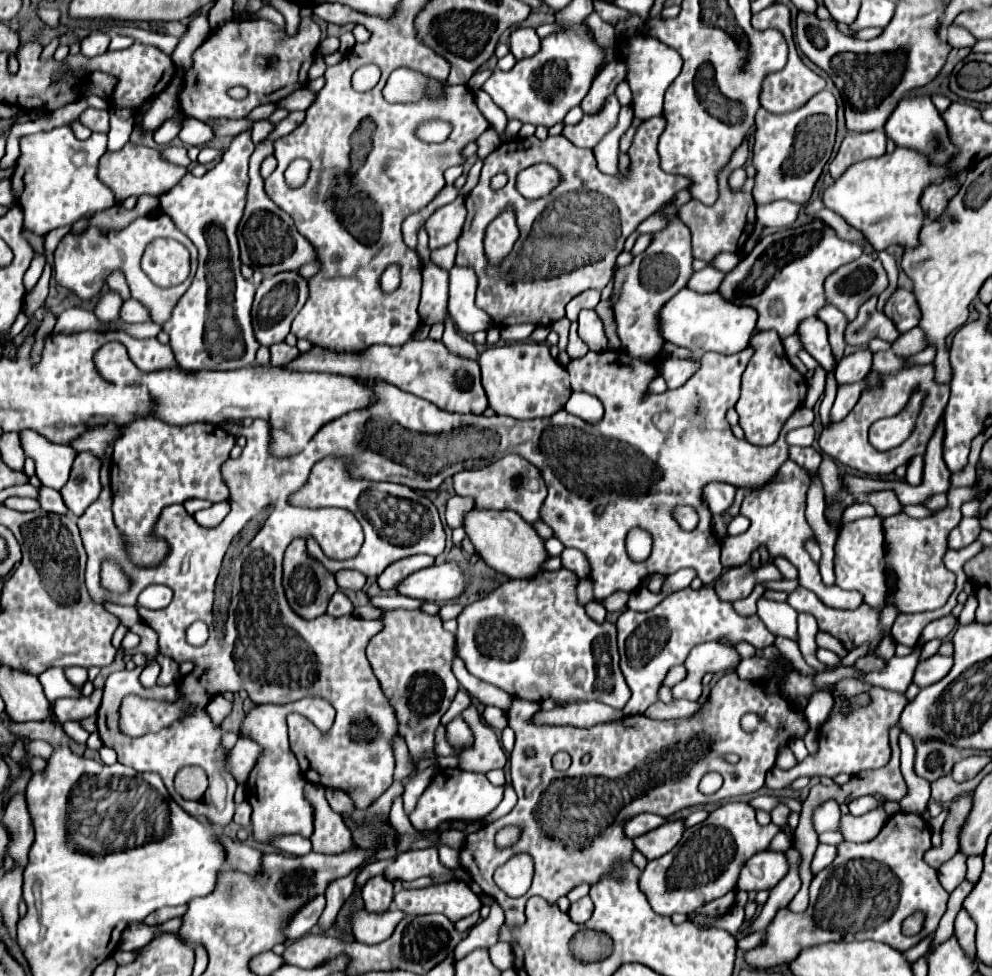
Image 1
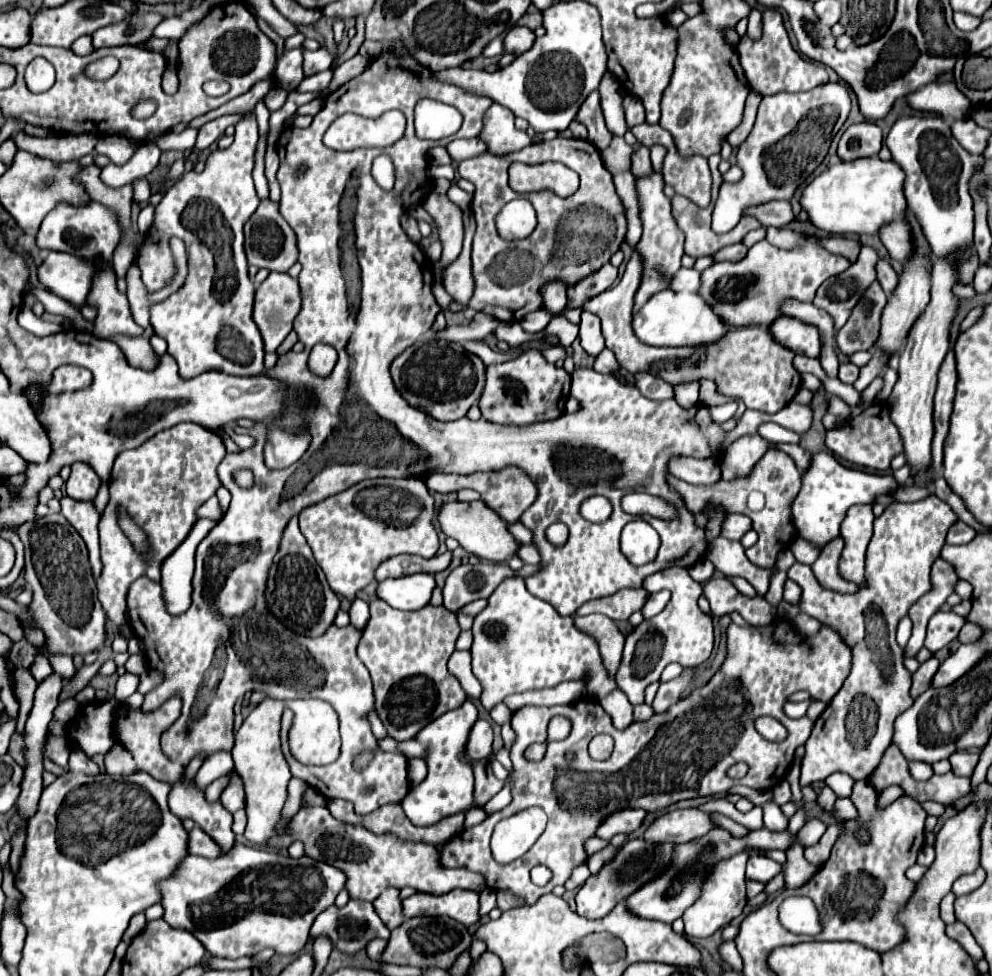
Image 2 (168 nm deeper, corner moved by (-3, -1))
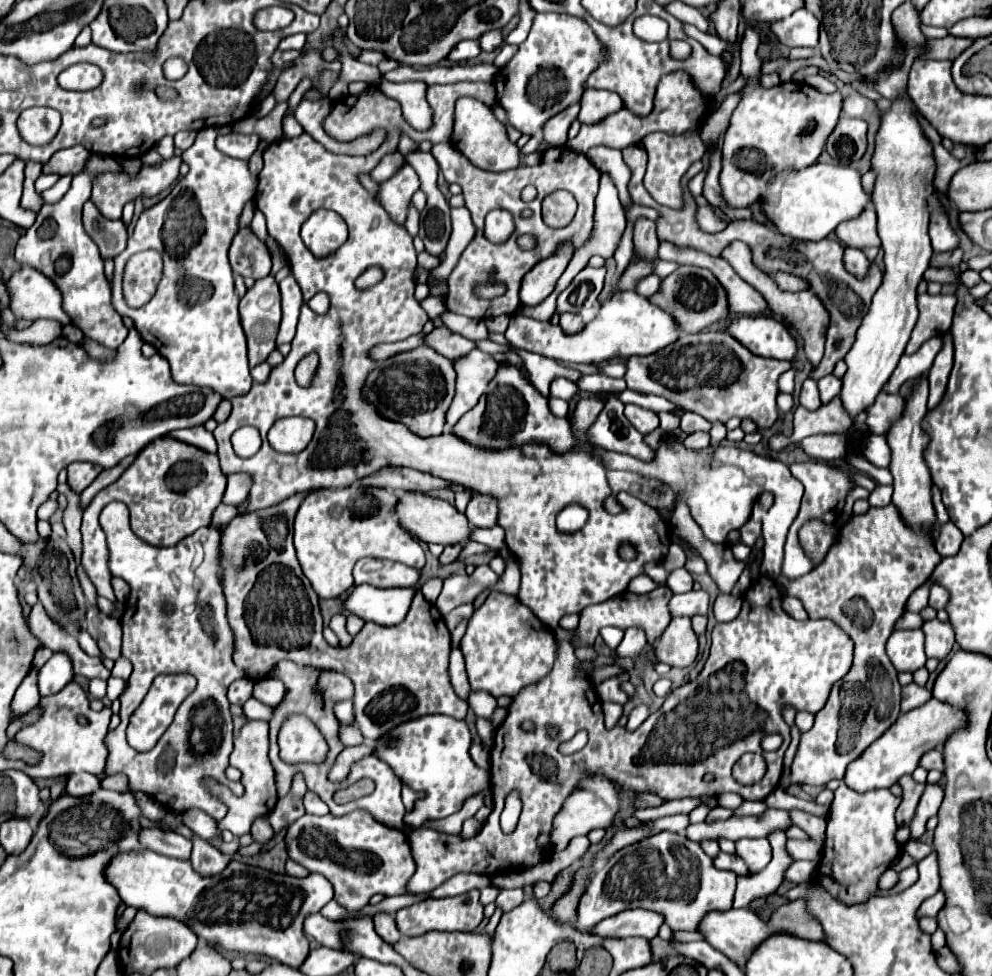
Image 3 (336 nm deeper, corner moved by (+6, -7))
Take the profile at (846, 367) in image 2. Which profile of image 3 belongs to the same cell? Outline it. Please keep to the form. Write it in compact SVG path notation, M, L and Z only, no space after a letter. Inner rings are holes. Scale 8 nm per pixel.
M829 373L829 375L825 375L825 377L821 377L819 379L819 393L821 393L821 401L823 403L827 403L827 401L831 401L835 395L839 395L841 393L841 379L839 377L835 377L833 373Z

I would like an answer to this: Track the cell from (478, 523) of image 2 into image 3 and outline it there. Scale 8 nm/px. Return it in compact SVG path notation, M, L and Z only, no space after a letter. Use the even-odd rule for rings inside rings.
M399 493L399 521L403 521L403 527L407 527L409 533L417 535L423 543L441 543L441 545L467 545L471 541L471 523L469 519L459 513L451 503L421 495L421 493Z

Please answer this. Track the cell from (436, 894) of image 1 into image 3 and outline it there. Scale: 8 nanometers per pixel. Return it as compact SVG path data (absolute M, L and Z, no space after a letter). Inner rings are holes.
M463 893L457 897L445 897L445 899L425 899L419 903L413 903L411 907L397 911L397 927L403 935L415 937L423 935L427 931L473 931L479 927L483 919L483 907L479 903L479 893Z

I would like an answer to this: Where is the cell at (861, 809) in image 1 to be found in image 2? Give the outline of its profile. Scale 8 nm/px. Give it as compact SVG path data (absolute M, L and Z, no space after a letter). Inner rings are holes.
M836 799L834 803L834 817L836 819L854 819L858 813L856 813L856 807L852 805L850 799Z

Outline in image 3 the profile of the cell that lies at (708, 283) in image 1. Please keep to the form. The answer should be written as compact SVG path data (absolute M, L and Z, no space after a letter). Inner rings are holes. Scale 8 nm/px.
M649 275L637 285L637 293L641 293L643 297L651 297L661 291L661 283L663 283L663 279L659 275Z

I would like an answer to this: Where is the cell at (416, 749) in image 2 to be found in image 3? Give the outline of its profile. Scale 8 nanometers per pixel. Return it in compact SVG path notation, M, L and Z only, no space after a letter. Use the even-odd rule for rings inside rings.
M365 741L363 745L357 745L357 747L345 747L339 753L339 757L337 757L337 761L335 761L329 777L333 781L345 781L349 777L349 773L351 773L353 763L361 761L367 755L375 755L375 745L369 743L369 741Z

